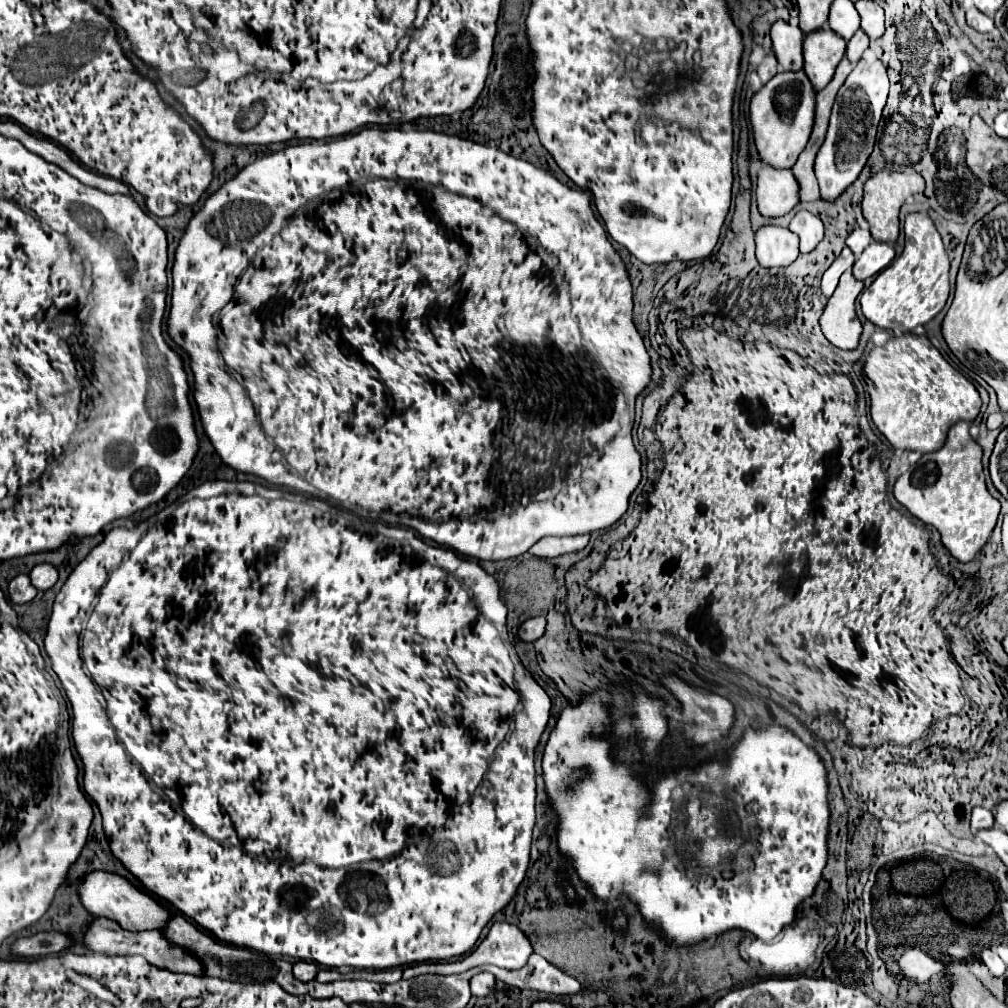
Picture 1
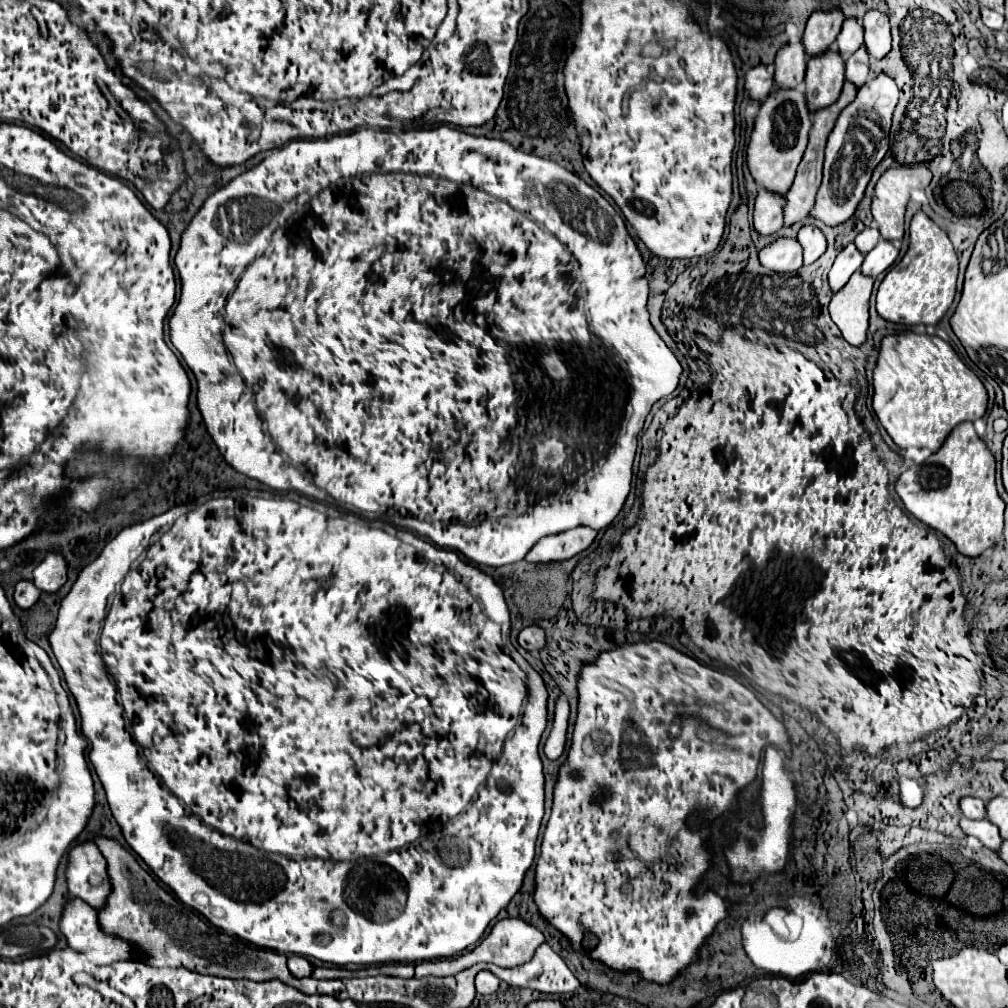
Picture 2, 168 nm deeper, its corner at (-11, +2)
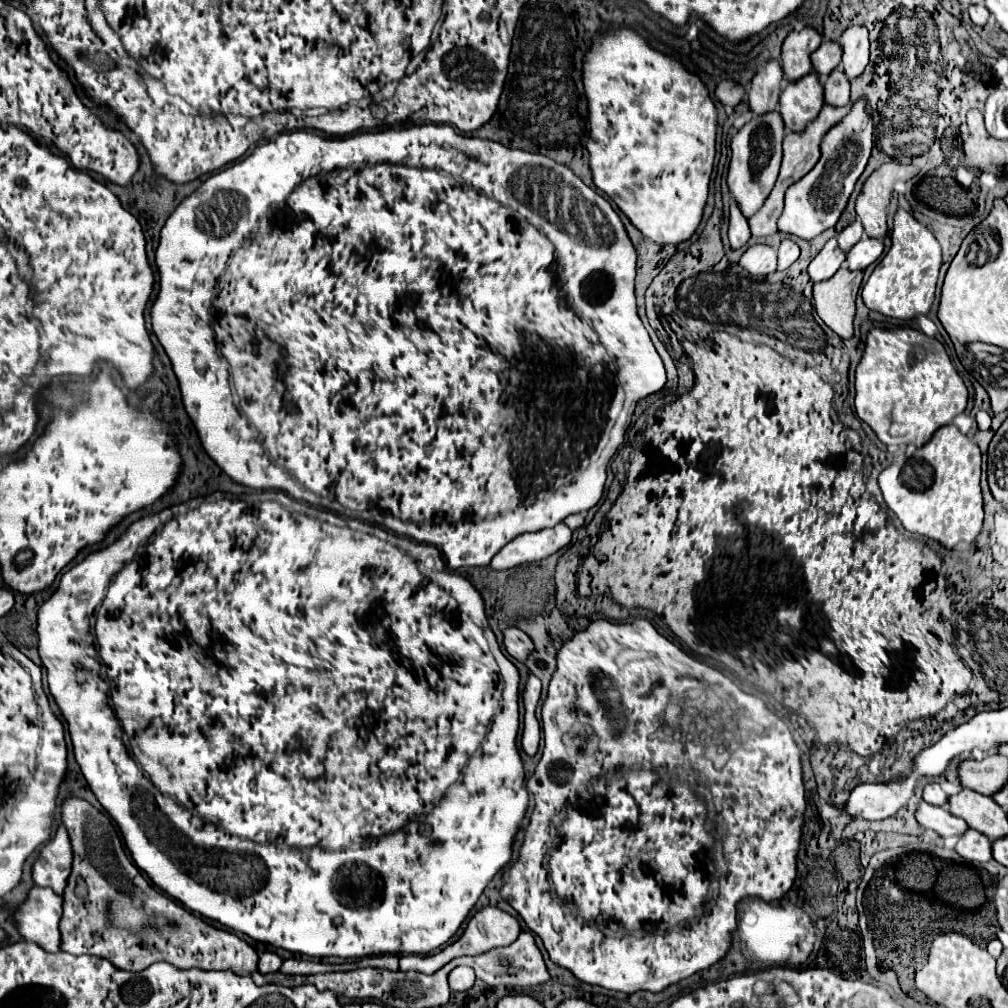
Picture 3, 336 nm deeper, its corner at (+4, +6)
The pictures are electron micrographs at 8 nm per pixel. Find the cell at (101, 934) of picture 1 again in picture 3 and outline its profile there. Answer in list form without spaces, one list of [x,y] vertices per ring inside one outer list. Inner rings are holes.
[[[33,886],[27,898],[11,914],[23,940],[31,940],[47,952],[59,952],[59,918],[63,898],[51,888]]]

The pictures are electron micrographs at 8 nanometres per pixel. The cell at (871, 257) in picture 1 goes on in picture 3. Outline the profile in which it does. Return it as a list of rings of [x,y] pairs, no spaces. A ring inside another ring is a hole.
[[[865,236],[859,244],[855,244],[847,252],[847,268],[849,270],[865,270],[883,254],[883,242]]]

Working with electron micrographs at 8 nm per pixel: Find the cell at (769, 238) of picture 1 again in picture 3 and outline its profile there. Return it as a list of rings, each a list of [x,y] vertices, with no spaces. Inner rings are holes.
[[[755,244],[745,250],[739,260],[739,266],[753,276],[771,274],[777,270],[777,250],[767,244]]]

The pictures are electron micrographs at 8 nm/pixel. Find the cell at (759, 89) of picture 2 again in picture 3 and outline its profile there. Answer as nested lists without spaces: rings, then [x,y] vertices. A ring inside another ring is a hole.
[[[723,80],[717,84],[715,88],[715,98],[723,104],[723,106],[737,106],[741,102],[743,96],[743,86],[735,84],[733,80]]]

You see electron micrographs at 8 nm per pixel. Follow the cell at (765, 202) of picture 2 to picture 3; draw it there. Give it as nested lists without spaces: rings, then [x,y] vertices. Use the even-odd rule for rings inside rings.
[[[735,202],[729,208],[729,232],[727,232],[727,236],[729,236],[729,244],[731,244],[733,250],[745,246],[747,240],[751,238],[747,218],[741,216],[741,210],[739,210],[739,206]]]

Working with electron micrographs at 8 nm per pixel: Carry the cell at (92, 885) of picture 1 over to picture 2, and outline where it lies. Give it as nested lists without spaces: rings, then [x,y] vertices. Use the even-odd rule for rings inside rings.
[[[94,842],[78,844],[70,852],[66,878],[70,896],[88,902],[94,908],[102,908],[108,902],[112,892],[108,864]]]

